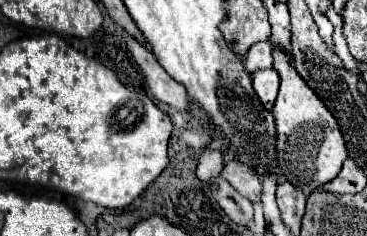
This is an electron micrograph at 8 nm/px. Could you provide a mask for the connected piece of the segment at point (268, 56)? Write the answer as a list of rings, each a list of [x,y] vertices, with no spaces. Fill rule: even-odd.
[[[268,40],[252,44],[244,58],[244,66],[248,72],[254,72],[258,68],[272,68],[272,44]]]

